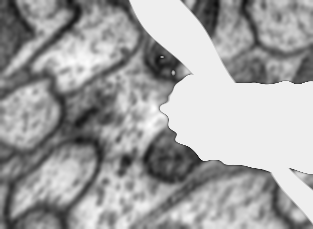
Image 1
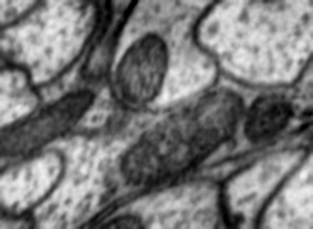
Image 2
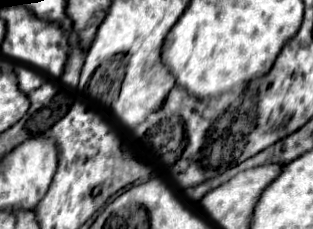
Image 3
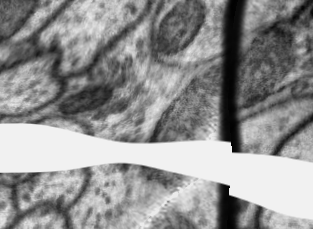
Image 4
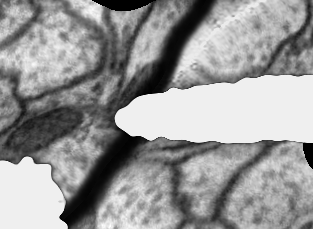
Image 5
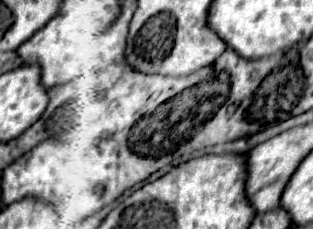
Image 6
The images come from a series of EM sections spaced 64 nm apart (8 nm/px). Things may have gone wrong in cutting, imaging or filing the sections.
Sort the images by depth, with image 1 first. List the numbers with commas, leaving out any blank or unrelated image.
1, 4, 6, 3, 5, 2

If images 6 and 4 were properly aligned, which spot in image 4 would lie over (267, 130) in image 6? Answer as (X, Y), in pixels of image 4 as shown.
(243, 109)

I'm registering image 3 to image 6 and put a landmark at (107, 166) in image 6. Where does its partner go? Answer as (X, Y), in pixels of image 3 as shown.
(100, 170)

